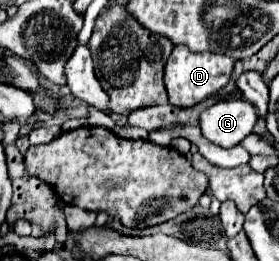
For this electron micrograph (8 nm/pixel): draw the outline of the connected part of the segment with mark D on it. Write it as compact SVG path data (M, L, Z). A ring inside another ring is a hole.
M175 45L171 57L165 65L165 87L169 93L169 103L175 107L191 107L211 97L215 91L225 87L231 79L233 59L217 53L193 53L185 45Z

